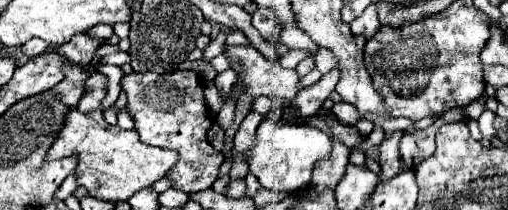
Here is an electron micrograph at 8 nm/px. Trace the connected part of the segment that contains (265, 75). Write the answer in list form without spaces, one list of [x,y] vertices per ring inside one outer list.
[[[225,46],[225,54],[229,56],[231,68],[243,78],[243,82],[247,82],[245,94],[236,103],[235,122],[225,133],[224,146],[233,146],[234,135],[243,119],[250,112],[250,105],[253,101],[259,96],[269,96],[269,98],[281,96],[281,98],[285,98],[285,102],[291,102],[297,96],[297,92],[301,90],[301,86],[299,86],[301,76],[297,74],[297,70],[289,70],[289,68],[279,66],[277,62],[271,62],[269,58],[259,54],[253,46]]]

